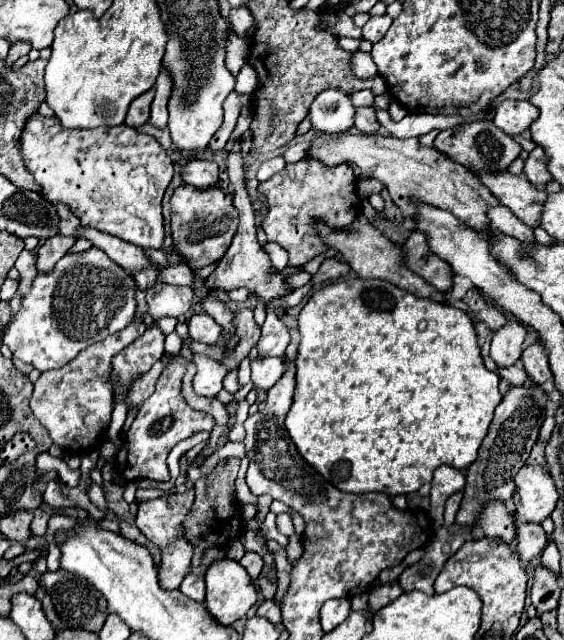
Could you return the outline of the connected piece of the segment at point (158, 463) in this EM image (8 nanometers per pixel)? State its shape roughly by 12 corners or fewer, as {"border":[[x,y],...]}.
{"border":[[163,369],[117,453],[127,481],[169,481],[167,455],[215,419]]}

